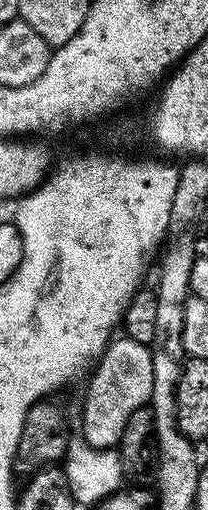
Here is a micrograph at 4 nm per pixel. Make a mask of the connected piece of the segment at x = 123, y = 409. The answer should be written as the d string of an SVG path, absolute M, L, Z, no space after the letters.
M118 336L106 347L89 375L90 387L82 402L82 438L85 445L96 450L117 447L122 441L124 424L132 412L143 409L151 401L153 368L156 359L150 355L151 347L127 336Z

